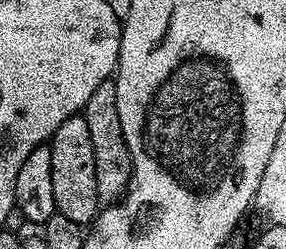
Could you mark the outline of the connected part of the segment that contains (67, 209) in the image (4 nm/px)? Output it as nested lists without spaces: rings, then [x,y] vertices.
[[[82,114],[61,121],[49,140],[53,157],[53,201],[58,214],[77,221],[80,225],[95,222],[101,210],[101,200],[97,193],[97,169],[93,161],[93,141],[89,137],[89,125]]]

